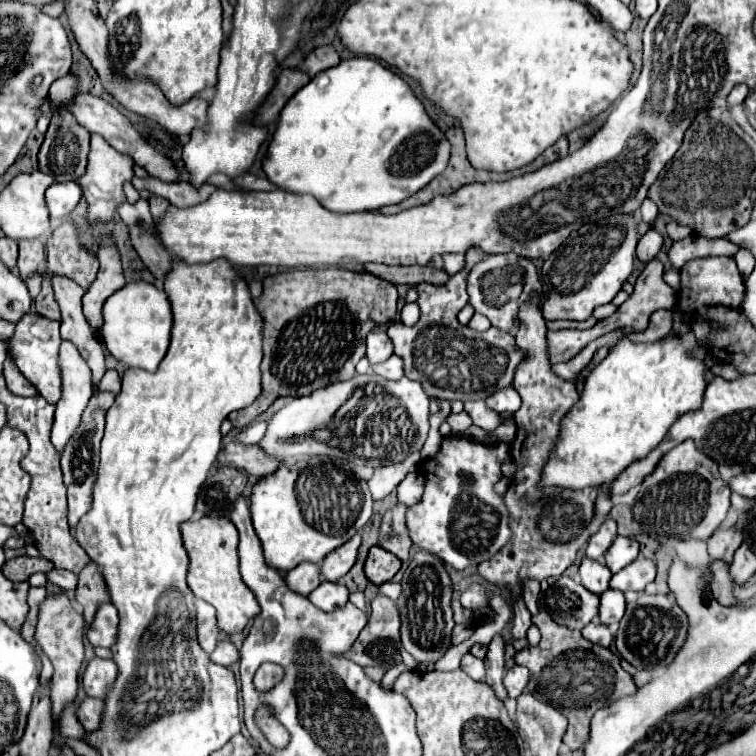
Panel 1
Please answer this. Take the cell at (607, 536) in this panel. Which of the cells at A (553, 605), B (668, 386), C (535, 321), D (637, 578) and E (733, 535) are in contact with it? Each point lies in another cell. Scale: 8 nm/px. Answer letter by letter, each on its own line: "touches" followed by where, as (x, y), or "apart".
A: apart
B: apart
C: touches (588, 539)
D: apart
E: apart

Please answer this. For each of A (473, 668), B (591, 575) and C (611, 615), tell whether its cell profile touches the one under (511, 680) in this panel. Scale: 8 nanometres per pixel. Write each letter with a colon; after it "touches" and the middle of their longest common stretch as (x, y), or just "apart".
A: apart
B: apart
C: apart

